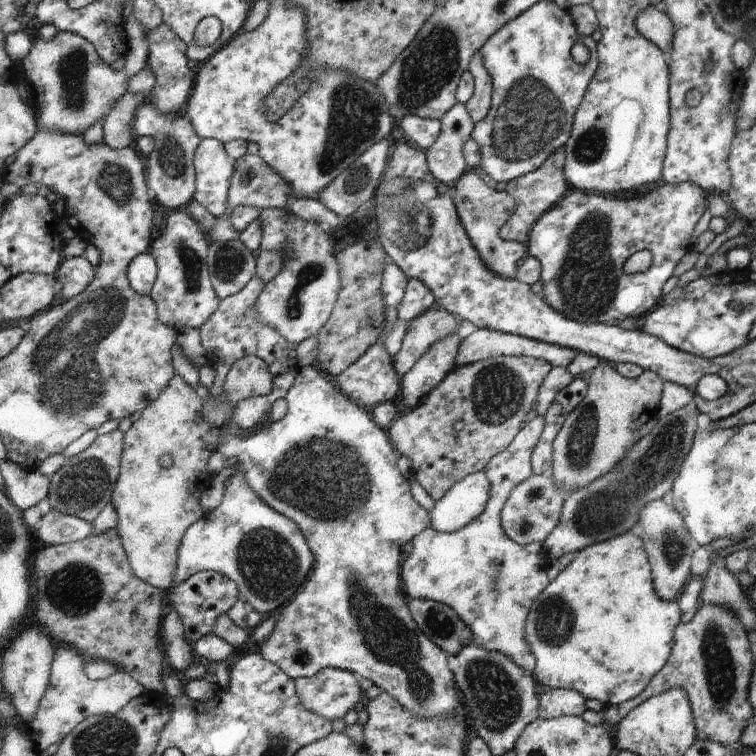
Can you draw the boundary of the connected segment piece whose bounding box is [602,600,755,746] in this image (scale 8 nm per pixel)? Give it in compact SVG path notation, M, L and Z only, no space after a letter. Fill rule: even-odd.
M701 603L690 622L681 622L675 629L675 642L668 662L652 676L643 693L627 702L605 706L604 726L613 729L634 708L660 692L682 688L690 700L697 739L729 746L738 741L742 732L753 722L754 710L748 700L748 687L754 672L754 656L740 620L728 614L724 606Z

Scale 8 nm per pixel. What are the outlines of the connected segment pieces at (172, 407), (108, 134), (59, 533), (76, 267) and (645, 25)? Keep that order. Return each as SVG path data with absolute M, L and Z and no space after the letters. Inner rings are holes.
M253 355L244 356L238 362L230 366L227 378L224 382L224 392L218 396L200 398L195 390L192 390L184 378L175 376L166 384L162 394L144 408L140 414L140 420L134 422L128 432L124 433L124 448L122 452L122 464L114 486L111 504L118 516L118 536L122 540L124 551L128 556L132 571L137 578L146 582L150 588L161 589L166 592L171 588L172 578L176 572L179 547L186 530L201 521L203 510L200 507L202 491L210 486L212 474L209 473L207 462L209 457L219 451L219 445L226 436L244 436L238 424L234 424L234 408L240 400L246 400L257 395L268 395L274 388L273 379L264 363L264 360ZM170 454L172 464L169 467L160 466L160 456Z
M144 92L125 93L103 118L104 140L103 143L112 149L122 149L137 144L133 135L131 123L134 110L138 104L146 100Z
M52 509L43 516L36 528L38 538L50 546L85 540L92 535L92 530L94 530L92 523Z
M83 257L65 259L54 275L64 300L84 292L95 278L95 268Z
M648 6L638 12L634 26L641 36L652 42L664 55L672 52L672 22L666 13L656 9L655 6Z

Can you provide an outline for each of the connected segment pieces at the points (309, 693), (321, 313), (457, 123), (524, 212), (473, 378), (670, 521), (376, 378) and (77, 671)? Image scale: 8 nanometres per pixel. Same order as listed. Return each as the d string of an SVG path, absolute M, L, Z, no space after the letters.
M324 668L311 678L296 678L295 690L304 709L326 720L342 720L364 698L352 672Z
M287 208L265 209L259 217L262 251L282 251L282 270L265 285L256 300L254 312L258 318L274 328L290 344L298 344L318 335L332 315L340 291L340 270L334 258L335 242L330 234L314 222L306 222L294 216Z
M464 104L455 106L441 119L440 136L436 144L425 150L430 173L440 182L456 182L466 172L462 146L471 138L474 122Z
M561 148L555 151L535 172L530 172L529 174L508 181L504 192L508 192L514 198L516 210L506 220L506 224L500 228L499 236L501 240L527 244L532 226L568 192L569 183L567 182L566 176L564 176L564 166L565 152Z
M513 355L489 357L488 359L480 360L473 364L455 367L451 372L448 372L448 375L436 386L436 388L430 390L430 393L418 408L414 408L409 413L401 412L400 416L390 424L390 427L386 432L391 444L394 444L394 448L398 450L400 455L412 460L412 478L415 479L418 484L426 490L426 492L428 492L428 495L432 500L435 502L440 500L440 498L442 498L442 496L444 496L444 494L446 494L456 482L463 480L466 476L484 471L484 468L488 466L488 462L490 462L494 456L508 448L512 443L512 440L516 438L516 434L518 434L528 422L531 422L536 418L536 394L538 394L538 390L540 390L540 384L544 382L544 378L548 376L548 372L550 372L552 368L552 364L549 364L546 360Z
M664 498L642 506L638 525L642 529L638 538L642 540L651 567L656 596L666 602L676 601L680 588L691 578L692 556L700 546L693 540L682 516L674 508L670 508Z
M377 339L364 352L364 355L360 356L356 362L338 375L336 380L339 390L362 408L371 409L384 402L398 401L401 377L394 367L394 359L384 348L382 340Z
M68 647L58 648L54 651L48 688L40 700L36 718L33 718L32 722L26 723L28 738L38 746L39 752L46 750L52 744L58 744L82 720L93 715L116 714L134 698L149 692L138 680L134 680L130 674L121 670L103 680L88 679L84 674L86 661L74 649Z

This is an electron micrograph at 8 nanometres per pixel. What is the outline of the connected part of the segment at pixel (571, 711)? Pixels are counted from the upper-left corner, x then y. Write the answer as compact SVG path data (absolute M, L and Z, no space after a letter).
M556 688L544 692L539 709L545 720L560 716L581 716L587 710L586 702L576 690Z

